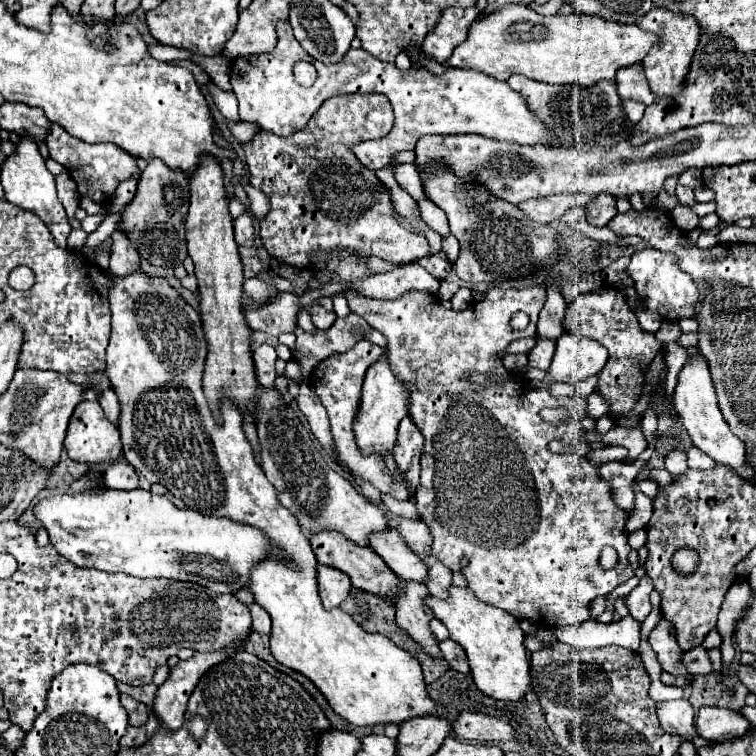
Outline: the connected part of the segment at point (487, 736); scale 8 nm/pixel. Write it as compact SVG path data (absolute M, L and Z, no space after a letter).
M460 712L458 718L454 720L454 732L458 738L464 740L512 740L514 738L514 730L510 724L488 716L488 714L480 714L480 712Z

